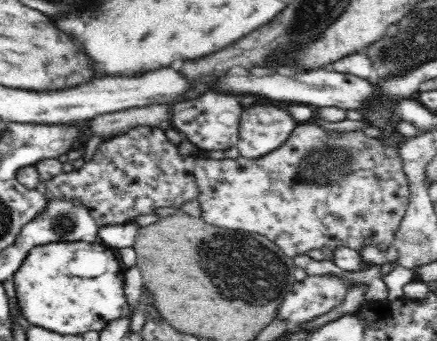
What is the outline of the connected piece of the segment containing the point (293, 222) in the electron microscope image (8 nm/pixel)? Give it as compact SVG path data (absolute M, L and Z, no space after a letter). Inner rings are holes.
M315 124L301 125L301 127L298 125L297 129L291 133L289 141L287 141L283 147L275 149L273 153L269 153L269 155L265 155L265 157L261 157L261 159L249 159L243 156L236 159L224 158L222 160L213 159L208 156L198 157L195 163L195 169L193 169L193 174L195 175L194 178L196 179L198 187L196 200L199 203L202 218L209 225L225 227L225 229L243 229L243 231L253 231L253 233L265 235L269 241L273 241L277 247L280 247L281 251L287 254L287 257L294 258L296 255L305 254L307 250L320 249L321 247L330 247L333 249L337 246L347 246L357 250L361 245L371 242L385 250L394 243L394 233L400 226L401 220L403 219L407 209L407 204L409 203L407 177L405 176L405 172L403 172L403 165L401 164L400 159L399 150L386 147L380 139L367 137L360 131L347 133L323 132L323 130L318 126L315 126ZM303 165L305 165L305 173L307 173L307 177L317 179L317 181L321 181L321 183L311 181L311 179L307 179L307 177L305 177L305 183L303 183L303 181L301 181L301 183L297 183L297 185L295 185L297 189L293 189L291 193L289 193L287 189L283 189L283 191L281 191L281 189L279 189L281 185L273 185L277 179L281 179L281 181L285 181L285 179L289 181L291 177L293 177L293 179L301 179L301 177L299 177L299 171L303 169Z

